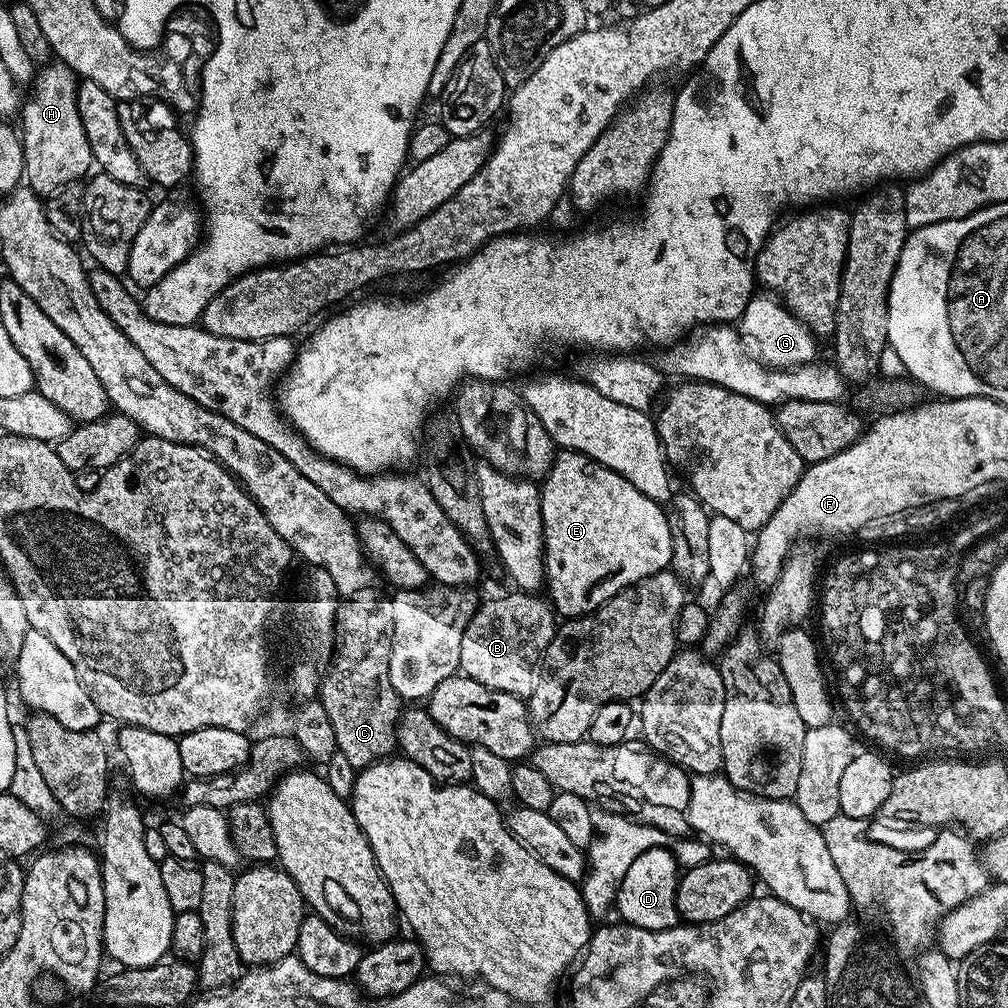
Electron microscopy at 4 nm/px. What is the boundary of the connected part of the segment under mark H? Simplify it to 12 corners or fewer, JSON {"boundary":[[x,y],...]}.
{"boundary":[[49,62],[23,101],[24,180],[41,198],[93,171],[80,80]]}

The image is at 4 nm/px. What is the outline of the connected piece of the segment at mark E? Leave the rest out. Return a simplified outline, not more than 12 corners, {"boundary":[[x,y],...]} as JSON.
{"boundary":[[560,450],[542,481],[544,579],[561,617],[671,562],[668,513]]}

